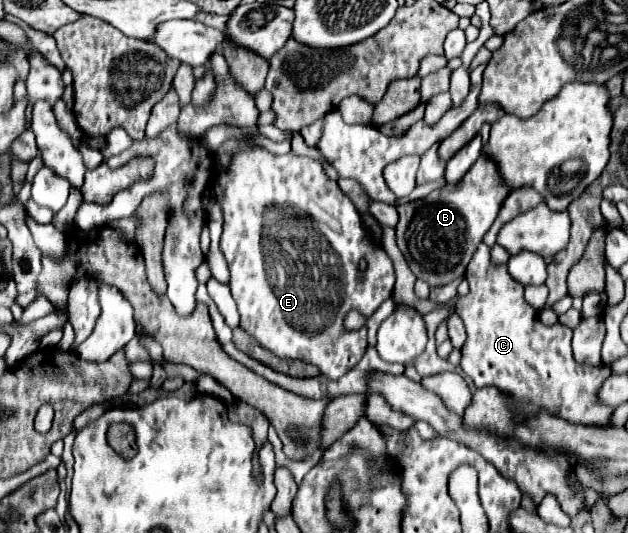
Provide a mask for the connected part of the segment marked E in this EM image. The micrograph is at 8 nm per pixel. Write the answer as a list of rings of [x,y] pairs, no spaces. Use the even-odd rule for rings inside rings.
[[[240,137],[236,141],[240,143],[240,149],[234,151],[226,177],[218,177],[214,189],[216,203],[224,213],[220,249],[229,264],[230,289],[234,301],[238,303],[240,325],[274,355],[312,363],[322,371],[322,375],[336,381],[360,361],[368,347],[366,327],[348,331],[344,329],[344,319],[352,309],[360,311],[364,317],[370,317],[380,307],[380,303],[392,295],[392,261],[386,251],[372,249],[368,245],[368,241],[364,239],[364,225],[354,203],[338,189],[336,181],[328,179],[320,163],[310,157],[298,157],[294,153],[274,155],[268,149],[256,145],[256,137]],[[292,209],[308,213],[310,217],[292,213]],[[362,257],[366,257],[368,261],[368,267],[364,271],[358,267],[358,261]]]

